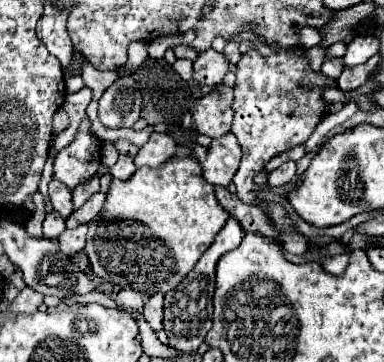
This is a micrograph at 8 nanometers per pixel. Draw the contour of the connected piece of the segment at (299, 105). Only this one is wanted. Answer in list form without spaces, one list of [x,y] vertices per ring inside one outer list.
[[[250,47],[238,61],[238,69],[236,69],[232,133],[236,135],[242,147],[240,169],[234,175],[234,183],[238,187],[236,195],[244,203],[262,207],[262,211],[268,215],[272,225],[282,233],[280,237],[282,247],[294,255],[302,255],[308,249],[306,237],[296,229],[296,225],[292,223],[292,219],[288,217],[282,205],[258,199],[258,191],[256,191],[258,185],[254,183],[254,177],[264,169],[264,165],[272,157],[300,143],[306,143],[306,139],[312,135],[314,127],[318,125],[320,117],[324,115],[326,101],[322,99],[320,91],[322,87],[330,87],[330,85],[332,81],[328,81],[324,75],[314,75],[310,67],[306,67],[304,59],[300,59],[294,53],[274,53],[270,57],[262,57],[254,47]]]

